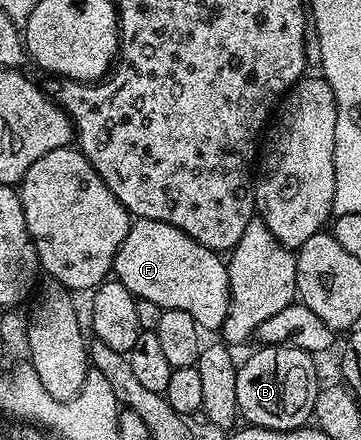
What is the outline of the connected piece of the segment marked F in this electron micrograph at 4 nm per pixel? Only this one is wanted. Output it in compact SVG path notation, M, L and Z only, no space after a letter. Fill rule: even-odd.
M134 218L129 224L127 237L123 237L123 245L119 245L113 258L112 274L116 282L122 283L138 299L155 301L155 305L167 311L179 309L183 313L191 313L197 326L206 332L216 332L229 316L229 269L226 260L218 252L207 249L199 245L199 241L187 237L187 233L183 233L175 225Z

